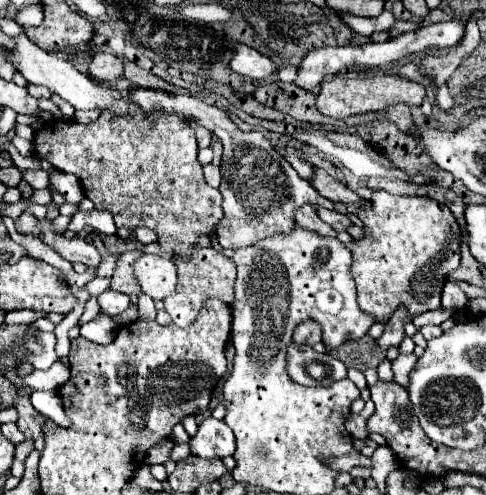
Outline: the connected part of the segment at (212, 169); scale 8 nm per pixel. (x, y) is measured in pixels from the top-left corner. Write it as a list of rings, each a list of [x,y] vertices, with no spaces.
[[[207,164],[207,166],[203,166],[203,172],[205,172],[205,180],[207,180],[207,184],[209,184],[209,186],[213,186],[213,188],[219,188],[219,182],[221,182],[219,166]]]

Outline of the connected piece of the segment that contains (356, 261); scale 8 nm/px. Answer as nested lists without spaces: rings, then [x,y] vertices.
[[[375,190],[371,200],[357,208],[365,236],[351,240],[347,248],[353,254],[353,276],[357,282],[357,302],[363,312],[387,322],[403,304],[411,316],[441,306],[441,290],[449,272],[459,268],[461,228],[453,212],[427,196],[395,196]]]

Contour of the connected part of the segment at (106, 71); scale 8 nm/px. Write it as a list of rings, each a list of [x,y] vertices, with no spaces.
[[[97,52],[89,64],[89,74],[95,80],[115,80],[123,74],[123,60],[113,54]]]

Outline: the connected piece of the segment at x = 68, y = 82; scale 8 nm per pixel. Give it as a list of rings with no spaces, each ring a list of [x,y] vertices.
[[[25,32],[13,36],[15,48],[3,48],[7,60],[17,68],[17,72],[21,72],[21,76],[31,82],[31,84],[41,84],[45,88],[49,88],[51,92],[59,94],[63,100],[67,100],[75,110],[93,110],[93,108],[101,108],[101,110],[111,110],[115,114],[127,114],[127,106],[125,100],[121,98],[121,92],[111,90],[111,88],[103,88],[99,84],[95,84],[89,76],[81,74],[71,60],[61,60],[55,54],[49,54],[45,50],[41,50],[39,46],[35,46]]]

